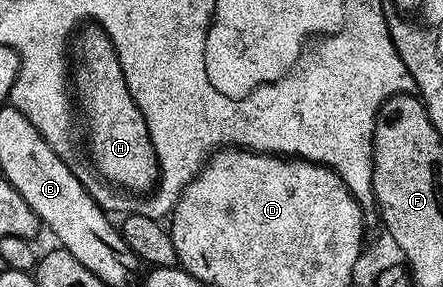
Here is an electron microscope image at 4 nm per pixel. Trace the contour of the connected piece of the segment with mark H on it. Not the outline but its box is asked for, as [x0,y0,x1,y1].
[72,26,158,194]

